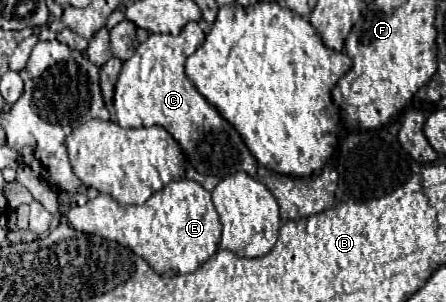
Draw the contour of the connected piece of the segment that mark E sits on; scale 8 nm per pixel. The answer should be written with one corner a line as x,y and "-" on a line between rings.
188,178
166,184
142,206
124,206
108,194
98,194
82,206
74,206
68,212
68,222
78,232
96,234
130,248
162,276
194,272
218,250
222,234
222,224
210,200
210,192

